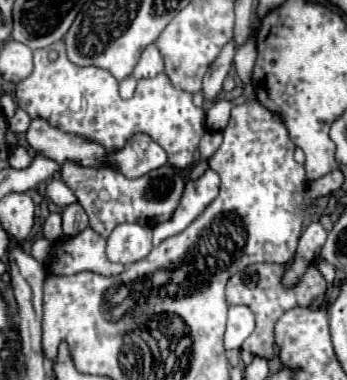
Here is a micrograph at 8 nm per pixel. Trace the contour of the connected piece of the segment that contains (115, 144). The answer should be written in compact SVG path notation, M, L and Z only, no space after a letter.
M64 41L52 43L48 47L34 51L34 71L28 79L16 85L18 107L22 107L30 117L44 117L52 127L86 137L104 145L106 151L122 149L132 135L146 133L168 153L168 163L186 169L194 161L198 141L202 139L204 109L192 103L192 95L186 91L176 91L166 73L160 73L152 81L138 81L132 99L124 101L118 95L118 83L100 71L98 67L76 67L68 63L64 55Z

